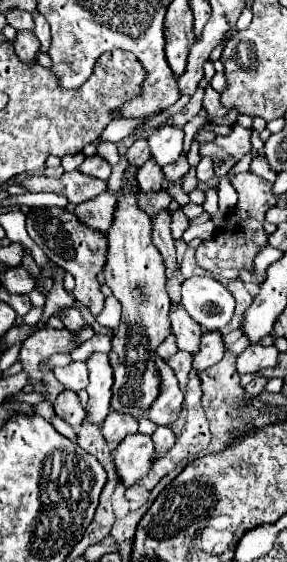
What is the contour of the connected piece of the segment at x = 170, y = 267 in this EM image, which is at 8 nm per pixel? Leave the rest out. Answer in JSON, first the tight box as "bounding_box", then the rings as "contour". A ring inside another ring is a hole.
{"bounding_box":[153,209,177,277],"contour":[[[169,209],[159,211],[157,215],[153,215],[153,245],[159,249],[159,253],[163,255],[165,267],[167,267],[167,277],[173,277],[177,273],[177,265],[175,265],[175,247],[173,247],[173,237],[171,237],[171,213]]]}

